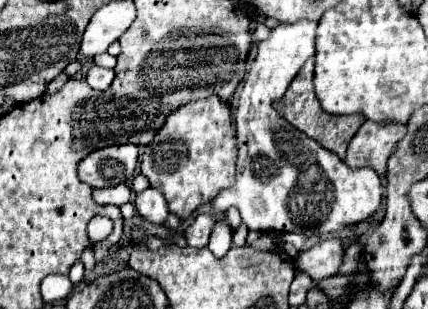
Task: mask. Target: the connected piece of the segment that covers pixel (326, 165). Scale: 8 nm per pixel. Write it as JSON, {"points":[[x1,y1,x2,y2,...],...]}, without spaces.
{"points":[[300,19,296,23,280,23,270,31,270,37,266,41,258,43,256,59,250,65,248,77,244,79,242,93,238,99,238,111,236,111,236,139,238,139,238,161,236,161,236,181,232,187,220,191,212,201,212,211,198,215,192,225,184,229,186,243,192,247,206,247,210,229,214,225,214,215,218,211,226,211,228,207,238,207,242,221,248,229,256,231,290,231,290,233,332,233,340,231,346,225,366,221,370,215,376,213,382,199,382,185,380,177,370,167,354,169,344,159,340,159,336,153,324,149,320,143,292,127,282,115,272,107,276,99,282,99,286,87,296,77,300,67,306,63,308,57,314,55,314,41,316,41,316,27,318,21]]}

